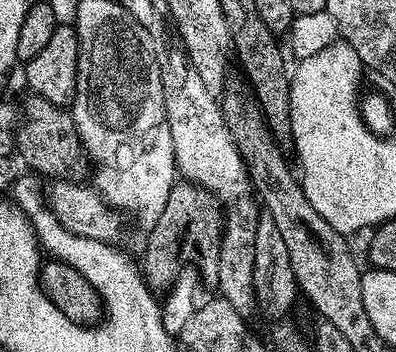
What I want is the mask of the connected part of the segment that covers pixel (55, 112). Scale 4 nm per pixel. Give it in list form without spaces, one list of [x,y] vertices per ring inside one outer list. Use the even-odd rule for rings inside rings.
[[[34,93],[22,102],[22,121],[16,131],[16,150],[24,157],[29,171],[48,180],[80,182],[89,173],[90,163],[84,153],[80,137],[71,113],[65,107],[50,104],[48,100]]]

